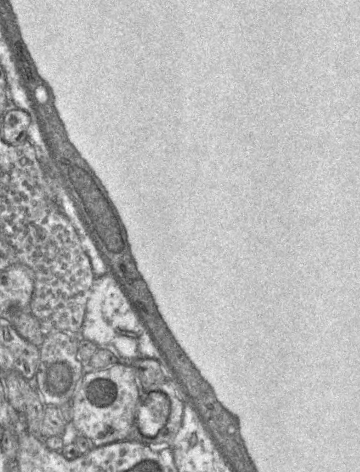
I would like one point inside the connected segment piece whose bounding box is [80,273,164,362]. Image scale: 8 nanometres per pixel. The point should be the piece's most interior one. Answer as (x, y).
(109, 322)

